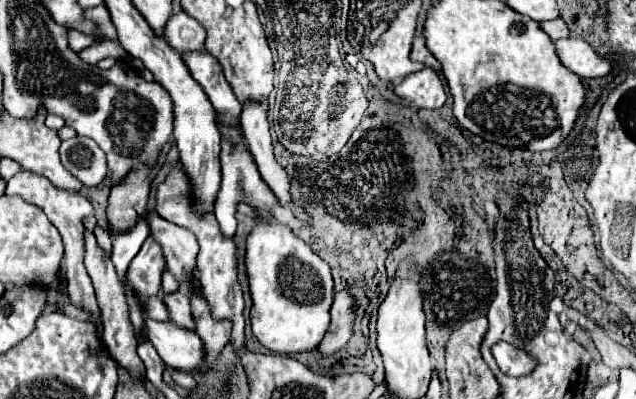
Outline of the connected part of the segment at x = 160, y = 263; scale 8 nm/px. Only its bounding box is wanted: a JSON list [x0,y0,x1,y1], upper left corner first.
[125,237,165,303]

